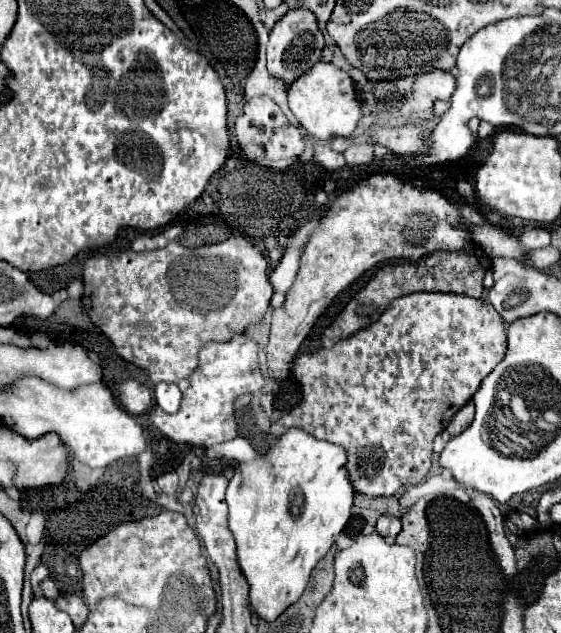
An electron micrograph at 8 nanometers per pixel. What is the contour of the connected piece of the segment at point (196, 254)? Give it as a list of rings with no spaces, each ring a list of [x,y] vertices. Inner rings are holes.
[[[240,235],[196,249],[188,249],[178,241],[172,241],[158,251],[94,255],[84,263],[82,305],[92,323],[114,343],[116,353],[124,361],[146,369],[154,383],[182,381],[196,371],[198,353],[204,345],[212,341],[226,343],[244,333],[248,325],[264,319],[274,293],[266,271],[268,263],[262,252],[248,238]]]

